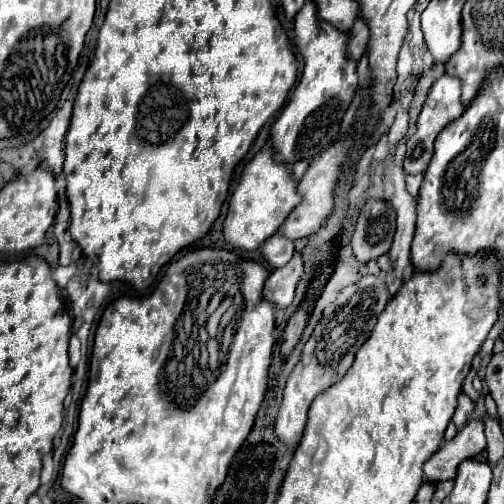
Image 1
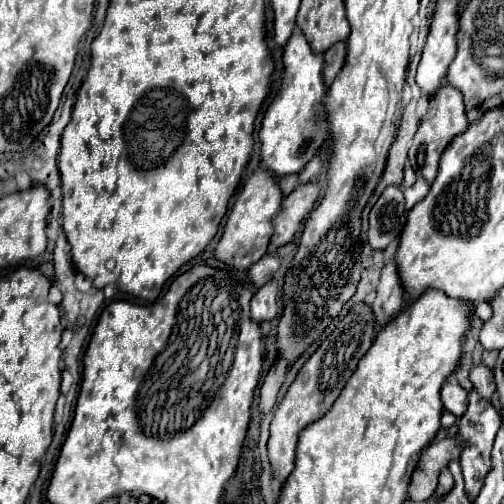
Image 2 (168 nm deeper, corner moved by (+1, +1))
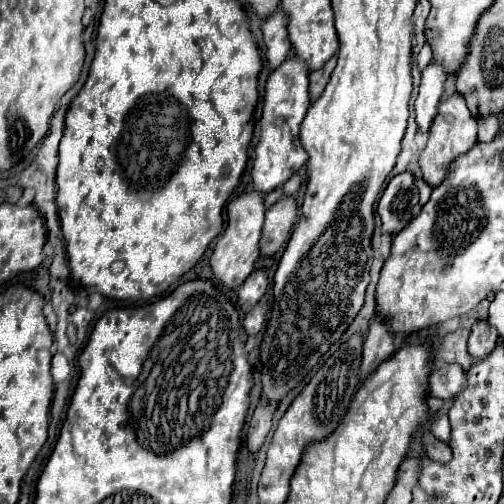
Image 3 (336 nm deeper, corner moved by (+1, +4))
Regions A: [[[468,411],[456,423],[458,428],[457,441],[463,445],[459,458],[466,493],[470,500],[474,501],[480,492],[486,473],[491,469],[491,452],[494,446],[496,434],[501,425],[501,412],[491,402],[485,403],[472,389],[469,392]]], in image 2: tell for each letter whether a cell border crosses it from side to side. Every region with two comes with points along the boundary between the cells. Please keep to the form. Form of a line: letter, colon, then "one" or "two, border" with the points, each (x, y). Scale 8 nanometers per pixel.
A: one

